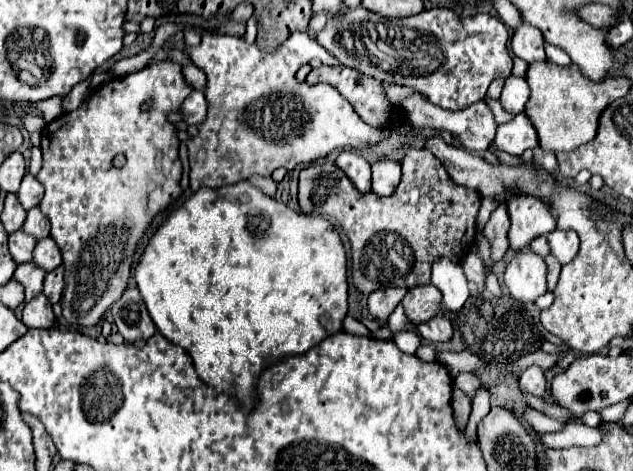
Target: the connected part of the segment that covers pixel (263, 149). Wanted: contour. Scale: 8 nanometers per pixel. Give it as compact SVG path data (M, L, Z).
M205 29L201 33L201 43L197 47L185 47L183 53L193 61L193 65L205 71L205 99L209 103L209 113L199 125L199 133L187 143L191 191L201 187L217 189L223 185L235 185L251 175L271 175L279 167L293 171L297 165L313 163L335 149L367 149L389 137L389 129L377 129L363 123L353 107L337 91L333 91L333 87L325 83L307 85L295 80L297 69L315 57L319 57L321 63L337 63L315 39L309 37L309 33L293 31L293 35L289 35L273 53L269 53L261 51L257 43L245 43L243 37Z

